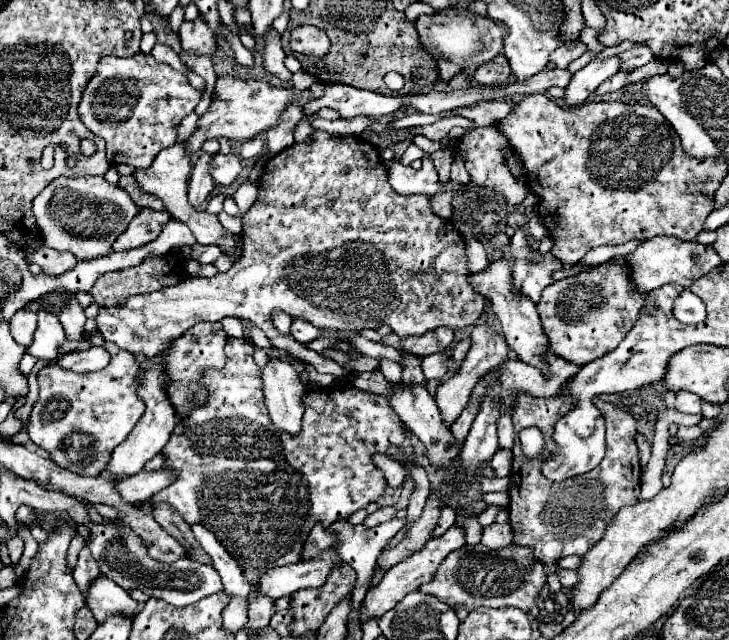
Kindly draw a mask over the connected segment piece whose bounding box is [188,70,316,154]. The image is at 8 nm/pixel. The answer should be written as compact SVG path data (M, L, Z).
M298 70L292 76L292 84L288 88L276 88L276 86L270 86L270 84L258 82L258 80L240 80L240 78L232 78L232 76L220 76L216 80L216 88L214 88L216 100L210 104L208 112L198 120L198 128L188 140L188 152L190 154L198 152L202 142L208 138L224 136L228 140L250 140L250 138L258 136L260 132L276 126L278 120L282 118L284 110L292 102L296 102L302 96L302 92L308 90L314 82L316 82L316 78L312 74L308 74L306 70Z

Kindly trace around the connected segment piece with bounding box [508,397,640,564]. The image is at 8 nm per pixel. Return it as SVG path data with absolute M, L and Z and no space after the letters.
M596 397L594 405L606 420L606 456L588 474L574 476L564 482L552 482L542 476L540 460L530 460L522 454L516 438L512 448L510 474L510 526L514 530L514 544L532 546L534 556L542 564L558 562L564 556L584 556L606 532L606 526L622 506L636 504L634 488L640 484L640 458L636 448L636 418L610 402Z

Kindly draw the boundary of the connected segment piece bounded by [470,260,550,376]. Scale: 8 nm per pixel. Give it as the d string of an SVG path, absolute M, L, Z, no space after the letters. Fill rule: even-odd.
M498 260L498 262L492 262L484 272L472 274L470 282L472 282L474 290L482 292L490 300L490 304L494 306L494 312L500 318L500 324L502 324L502 334L506 336L508 346L518 354L518 360L538 368L544 376L550 376L548 360L546 360L546 354L550 354L550 346L548 346L546 334L542 332L542 322L540 322L540 316L538 316L536 304L526 300L524 296L520 296L520 294L516 296L512 292L512 276L510 274L512 274L512 270L510 270L508 262Z

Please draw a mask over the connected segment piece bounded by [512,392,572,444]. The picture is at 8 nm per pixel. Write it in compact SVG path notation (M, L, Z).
M516 392L514 398L514 432L518 434L522 428L538 426L550 444L550 434L554 432L554 424L558 416L572 408L572 400L568 396L554 398L532 398L526 392Z

